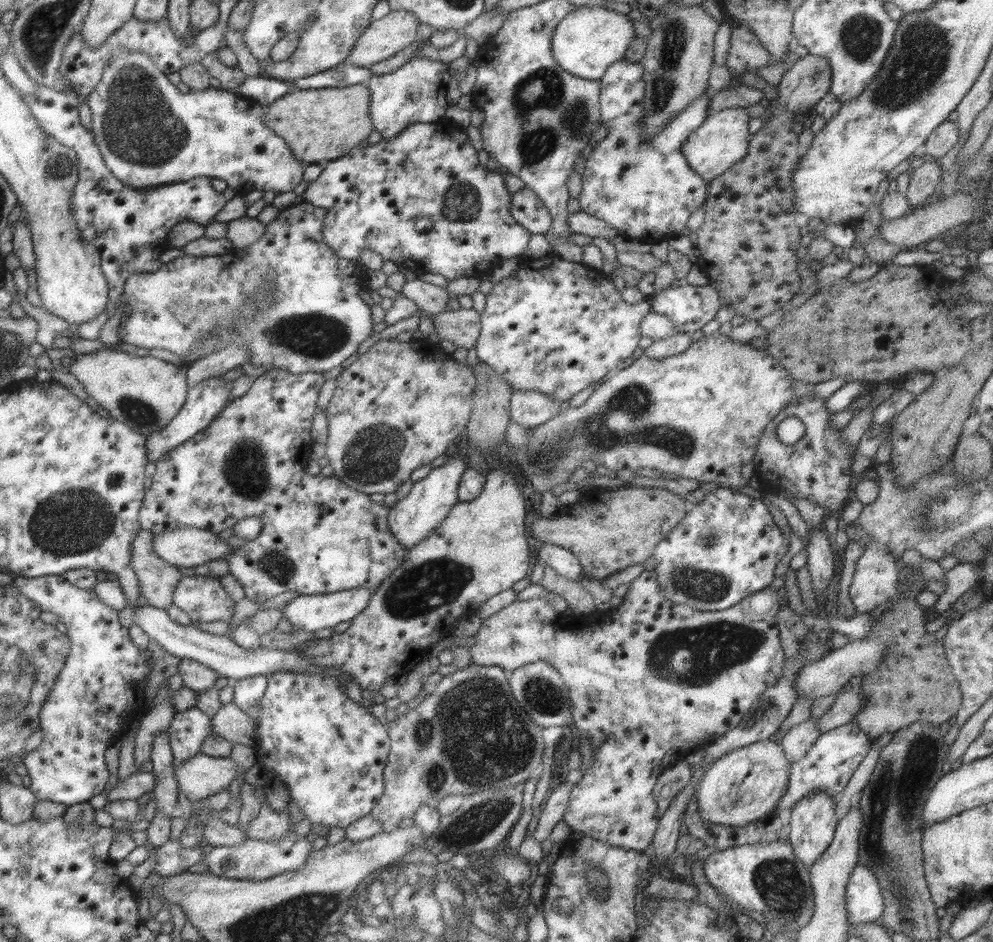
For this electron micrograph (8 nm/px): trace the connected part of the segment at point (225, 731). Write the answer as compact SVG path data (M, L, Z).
M232 701L223 704L210 718L209 723L211 723L209 734L219 735L235 745L242 744L256 748L254 719L242 712Z

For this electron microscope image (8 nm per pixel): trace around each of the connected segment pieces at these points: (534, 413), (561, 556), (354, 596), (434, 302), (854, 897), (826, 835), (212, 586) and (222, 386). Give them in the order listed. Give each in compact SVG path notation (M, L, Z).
M512 390L509 418L527 429L547 422L563 407L561 402L553 400L547 394L541 394L537 390Z
M538 542L533 544L537 559L551 568L555 573L568 581L579 581L582 576L582 567L579 560L571 551L549 544Z
M355 588L335 593L319 595L298 595L291 602L287 602L282 607L282 616L294 627L313 633L319 629L333 628L339 622L351 621L370 602L371 596L376 592L376 588Z
M417 278L405 281L400 294L413 301L419 310L427 312L430 316L448 309L448 290Z
M855 864L845 886L848 926L871 924L880 918L884 904L881 890L873 872L863 864Z
M825 792L807 794L791 806L785 819L786 826L789 826L787 841L789 841L790 848L793 850L793 854L809 867L825 852L825 848L830 846L831 840L833 840L834 828L838 822L835 816L833 798L827 796Z
M185 576L182 577L172 595L172 605L190 618L194 625L213 621L221 621L229 625L233 615L234 602L227 596L227 592L221 588L216 578L210 576Z
M213 375L213 377L207 377L205 380L201 379L199 383L188 388L183 406L169 420L169 424L165 424L163 430L151 432L145 438L145 455L147 455L147 460L157 461L159 457L171 451L173 447L177 447L177 445L196 435L199 431L203 431L205 426L217 416L217 412L221 412L223 406L233 399L229 395L229 390L231 390L231 381L225 382L221 375Z

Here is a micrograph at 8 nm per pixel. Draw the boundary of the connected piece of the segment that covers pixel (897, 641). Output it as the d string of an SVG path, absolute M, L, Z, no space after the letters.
M904 575L900 576L900 582L902 594L889 600L888 608L877 620L876 627L863 639L877 641L885 647L885 654L877 666L862 677L858 688L868 700L851 720L872 741L883 732L894 733L915 720L939 726L959 710L962 700L959 685L945 656L943 641L928 634L924 627L924 608L915 599L921 590L915 589L913 580Z

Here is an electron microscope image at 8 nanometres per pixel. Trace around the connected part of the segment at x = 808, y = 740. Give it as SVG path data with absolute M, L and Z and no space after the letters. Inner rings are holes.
M808 718L785 732L779 740L779 744L785 758L790 764L793 764L805 755L805 751L809 750L818 736L819 727L817 727L815 719Z

